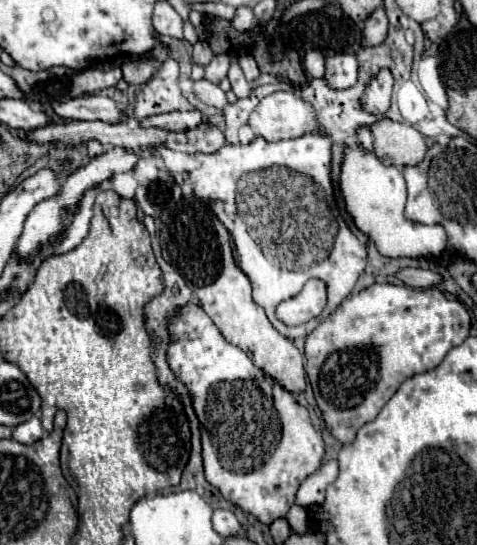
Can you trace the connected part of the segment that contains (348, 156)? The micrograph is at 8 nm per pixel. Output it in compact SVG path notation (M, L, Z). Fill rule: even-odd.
M361 145L343 149L339 189L345 199L345 209L353 217L355 227L365 233L385 257L417 257L433 259L445 251L447 235L441 225L421 225L405 219L407 187L401 171L395 165L385 165L373 151Z

